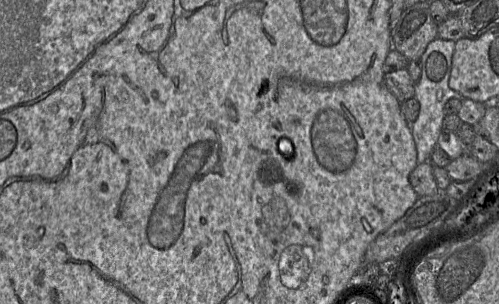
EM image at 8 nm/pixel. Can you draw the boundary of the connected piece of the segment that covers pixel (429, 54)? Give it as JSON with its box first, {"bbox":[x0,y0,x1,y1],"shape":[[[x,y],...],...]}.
{"bbox":[411,37,465,164],"shape":[[[437,37],[427,45],[419,60],[421,76],[414,84],[414,98],[419,102],[420,109],[416,120],[411,125],[418,164],[429,161],[433,149],[437,146],[437,140],[442,132],[442,122],[445,117],[445,103],[451,98],[457,98],[461,101],[465,98],[460,93],[452,90],[448,85],[454,47],[454,41],[443,40]]]}

